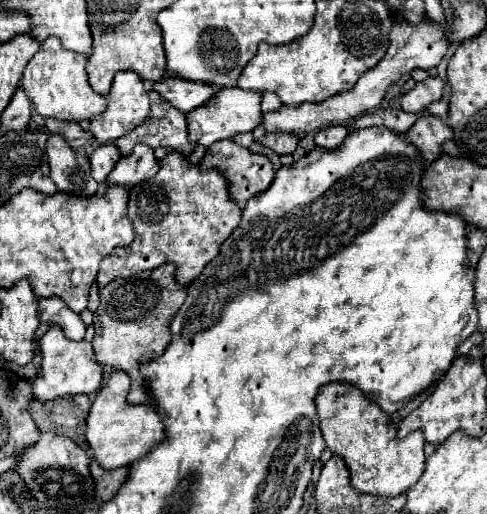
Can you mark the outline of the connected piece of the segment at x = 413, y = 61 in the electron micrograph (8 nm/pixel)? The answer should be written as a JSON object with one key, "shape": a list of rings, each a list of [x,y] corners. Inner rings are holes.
{"shape":[[[428,18],[420,24],[420,26],[410,26],[408,22],[396,22],[394,28],[392,28],[392,36],[390,36],[390,46],[388,46],[388,52],[386,56],[382,58],[380,64],[376,64],[376,68],[368,70],[358,82],[354,88],[346,90],[346,92],[340,92],[320,104],[298,104],[296,108],[288,108],[288,106],[282,106],[280,110],[276,112],[264,112],[262,114],[262,126],[266,128],[266,132],[272,132],[272,134],[278,134],[278,132],[288,132],[292,136],[300,136],[300,134],[308,134],[308,132],[314,132],[314,130],[320,130],[320,128],[326,128],[326,126],[332,126],[332,124],[344,124],[364,112],[370,112],[370,110],[376,110],[382,106],[382,100],[388,92],[388,88],[392,84],[396,84],[406,72],[412,72],[414,68],[432,68],[432,66],[438,66],[438,62],[442,60],[442,56],[446,54],[448,50],[448,40],[444,36],[444,28],[436,22],[430,22]]]}

